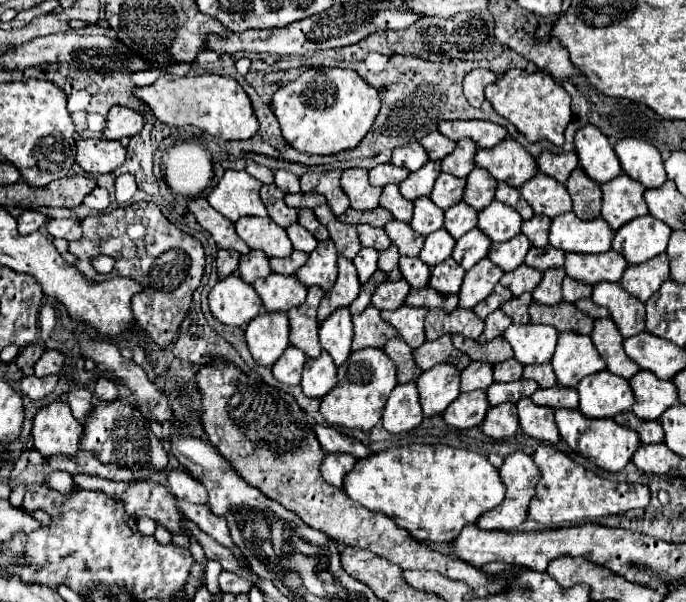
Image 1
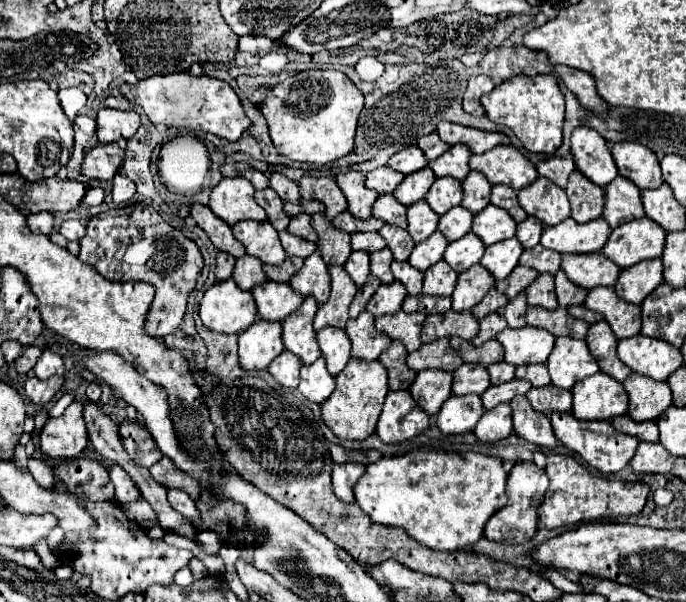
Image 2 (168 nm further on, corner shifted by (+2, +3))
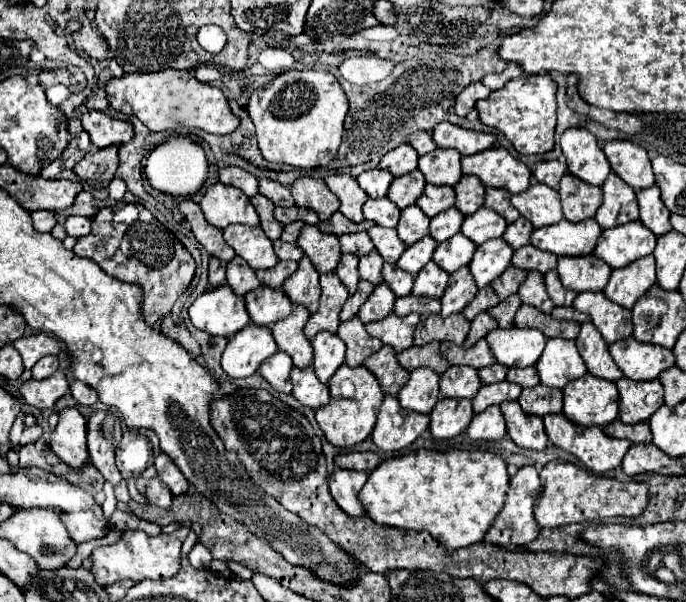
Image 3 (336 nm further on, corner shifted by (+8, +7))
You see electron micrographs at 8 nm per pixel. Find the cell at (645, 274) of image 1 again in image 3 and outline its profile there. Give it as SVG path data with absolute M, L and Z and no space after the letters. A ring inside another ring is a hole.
M654 255L636 259L632 265L626 265L622 269L614 269L610 275L610 281L604 289L604 295L626 307L632 309L634 303L656 283L656 265Z

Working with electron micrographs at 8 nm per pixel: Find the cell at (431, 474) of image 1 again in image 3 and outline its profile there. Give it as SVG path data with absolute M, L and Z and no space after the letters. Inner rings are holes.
M420 449L402 457L382 461L376 471L370 473L366 485L360 491L360 501L364 503L366 515L380 525L410 529L410 531L428 531L438 543L448 547L448 551L480 543L492 525L494 517L502 511L506 491L508 491L508 471L506 461L490 451L428 451Z

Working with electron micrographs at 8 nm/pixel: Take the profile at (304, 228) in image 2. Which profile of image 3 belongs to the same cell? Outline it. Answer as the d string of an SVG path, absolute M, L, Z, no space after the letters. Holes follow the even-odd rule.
M290 223L290 225L286 225L280 239L284 239L286 243L296 243L296 239L298 239L302 227L304 227L304 225L300 225L300 223Z

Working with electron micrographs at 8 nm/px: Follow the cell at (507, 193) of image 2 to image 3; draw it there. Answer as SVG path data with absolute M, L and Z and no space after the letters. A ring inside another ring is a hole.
M494 187L486 189L486 199L484 199L484 207L496 211L498 215L502 215L506 219L506 223L512 223L520 217L520 213L512 207L510 203L510 195L508 191L496 191Z

